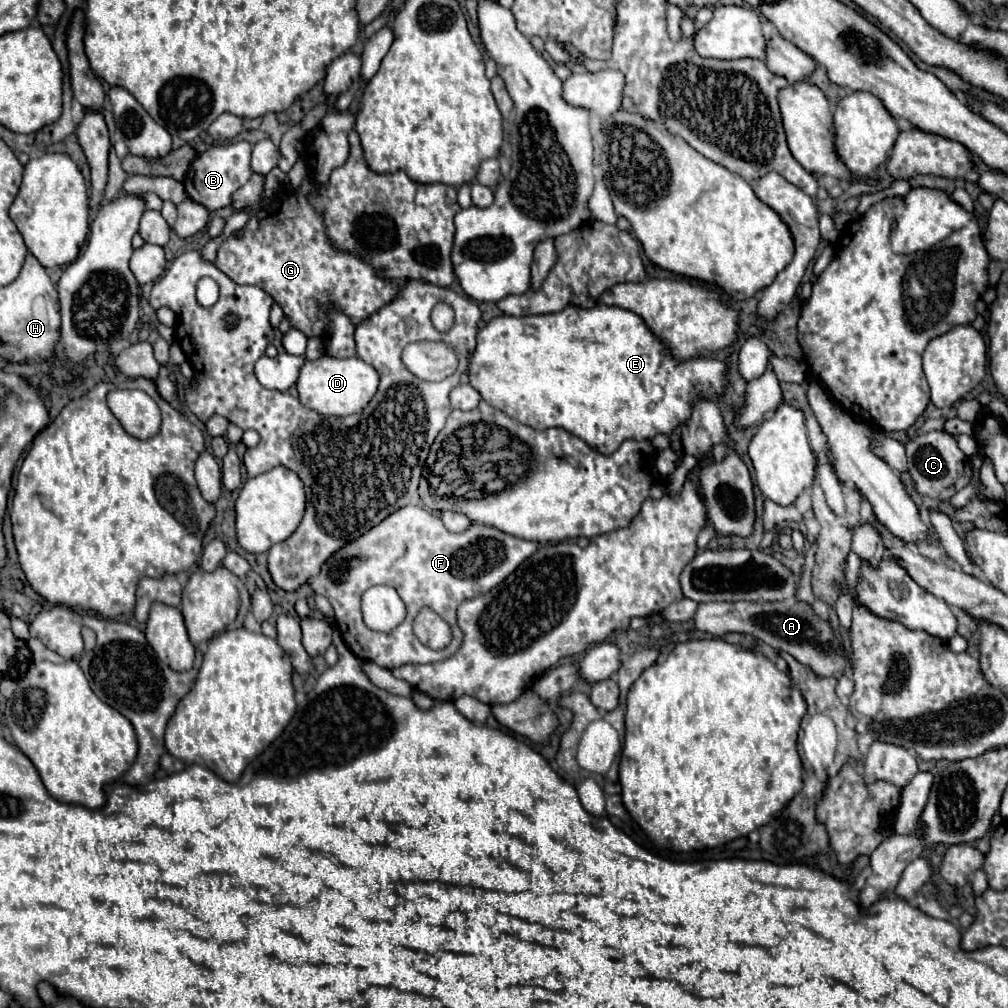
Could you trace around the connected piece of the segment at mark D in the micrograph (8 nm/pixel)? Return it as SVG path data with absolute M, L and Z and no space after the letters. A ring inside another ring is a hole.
M321 356L319 360L313 362L307 360L297 380L301 404L323 416L349 416L361 412L375 396L377 386L379 386L377 370L367 362L363 362L361 358L337 360L331 356Z

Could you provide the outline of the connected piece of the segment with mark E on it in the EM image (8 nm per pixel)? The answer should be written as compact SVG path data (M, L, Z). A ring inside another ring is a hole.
M569 306L557 314L539 314L539 316L497 316L493 318L487 326L483 326L479 332L477 332L477 346L475 346L475 352L469 354L469 378L471 378L471 386L475 390L481 392L483 400L487 404L491 404L493 408L499 408L503 410L507 416L519 420L521 424L527 424L531 428L537 428L537 430L545 430L545 428L551 428L551 426L559 426L559 428L565 428L567 432L579 436L581 440L585 440L589 446L597 448L601 454L613 454L623 440L627 438L633 438L633 440L643 440L643 438L653 438L657 434L671 434L673 428L677 428L681 422L685 422L691 414L691 402L697 398L697 396L703 396L703 398L713 398L715 394L721 394L723 392L723 384L725 384L725 364L719 362L719 360L711 360L711 358L695 358L695 360L687 360L687 362L675 362L671 360L669 356L663 354L663 346L661 342L653 336L651 338L651 332L649 328L645 326L645 322L629 312L629 310L623 310L623 308L617 308L617 306L595 306L595 308L577 308L577 306Z

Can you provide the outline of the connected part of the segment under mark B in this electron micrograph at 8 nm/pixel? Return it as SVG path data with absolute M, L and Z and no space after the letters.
M245 140L231 142L231 144L221 144L221 146L211 146L209 150L201 152L191 164L189 172L185 174L185 192L191 200L199 202L205 206L209 212L221 210L225 206L231 206L233 194L249 180L251 176L251 144Z

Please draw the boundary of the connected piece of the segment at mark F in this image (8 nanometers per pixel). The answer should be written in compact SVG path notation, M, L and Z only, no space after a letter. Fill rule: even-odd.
M405 506L365 532L365 536L353 540L353 544L341 548L341 552L335 552L319 576L309 580L309 586L315 594L323 594L331 602L339 634L357 658L371 660L383 668L395 668L407 662L425 664L449 658L461 646L461 630L455 620L457 604L501 584L535 550L537 542L515 538L485 524L471 524L461 534L449 532L437 514L421 506ZM373 584L393 586L407 606L407 618L387 634L367 630L361 616L361 594ZM425 604L451 626L453 640L445 650L431 650L413 636L411 622Z

